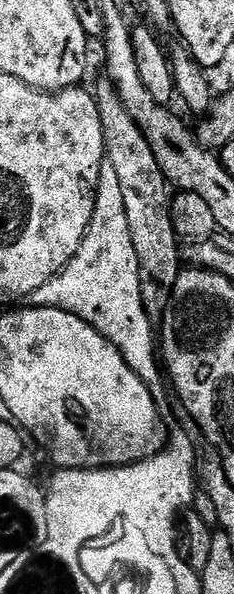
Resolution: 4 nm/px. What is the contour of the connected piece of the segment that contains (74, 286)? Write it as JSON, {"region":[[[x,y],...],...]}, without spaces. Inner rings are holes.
{"region":[[[104,163],[101,166],[101,174],[97,182],[97,190],[95,191],[95,209],[93,210],[93,218],[89,230],[85,234],[85,238],[81,242],[81,246],[77,250],[77,254],[73,254],[73,258],[66,264],[63,269],[56,274],[49,282],[45,282],[45,286],[41,286],[41,290],[33,290],[33,294],[29,297],[29,304],[32,308],[64,308],[69,314],[73,314],[77,318],[81,318],[89,326],[93,326],[98,330],[117,351],[125,358],[125,362],[132,368],[134,372],[139,375],[141,382],[145,382],[148,388],[152,390],[159,390],[162,386],[163,380],[165,384],[165,376],[161,371],[161,362],[157,357],[157,334],[151,330],[153,328],[153,321],[145,314],[145,306],[141,302],[141,274],[137,266],[137,250],[133,250],[133,238],[129,238],[129,218],[125,218],[125,202],[121,195],[121,186],[117,179],[117,174],[113,171],[113,166],[109,163]]]}

